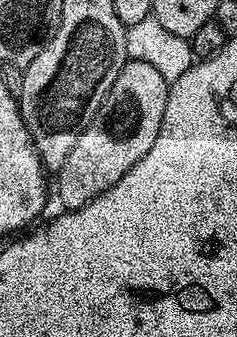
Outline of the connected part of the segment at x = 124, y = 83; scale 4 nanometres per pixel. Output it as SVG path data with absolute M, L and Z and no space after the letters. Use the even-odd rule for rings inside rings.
M129 59L123 65L119 77L115 77L115 85L107 93L101 108L95 113L91 125L75 141L75 149L67 153L67 161L55 172L57 179L57 199L65 211L74 211L87 201L99 197L131 165L135 165L155 145L155 137L159 137L159 129L163 121L163 109L167 109L170 80L155 69L147 61Z

